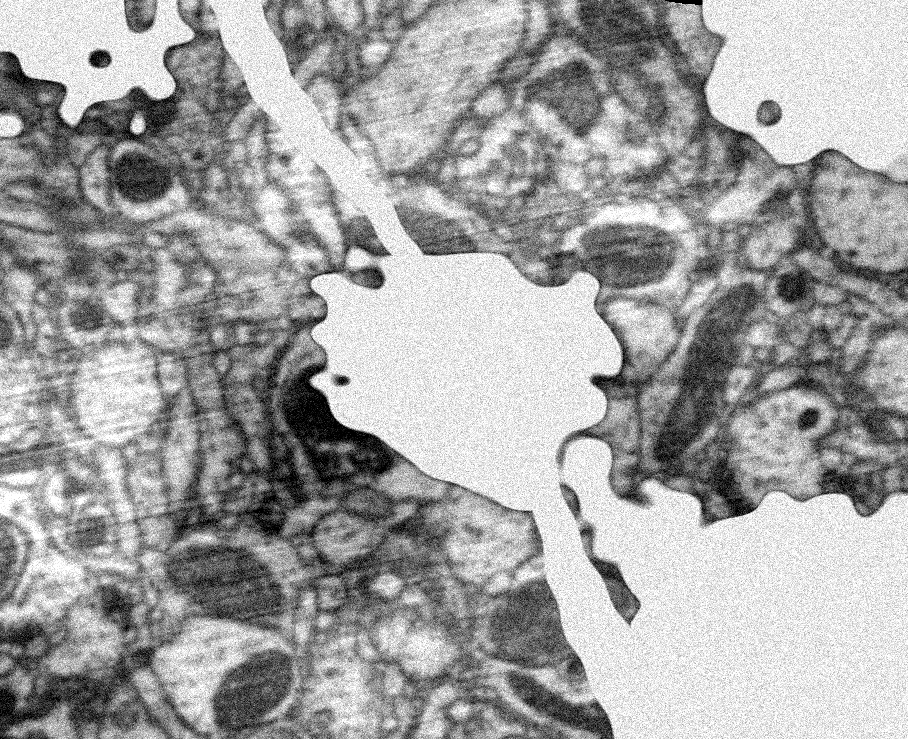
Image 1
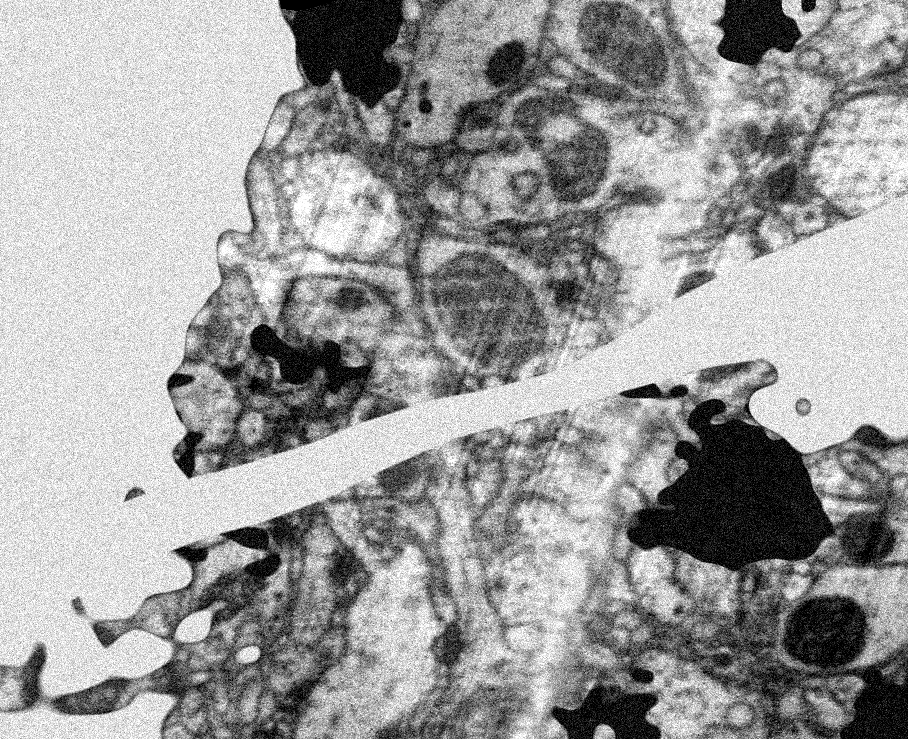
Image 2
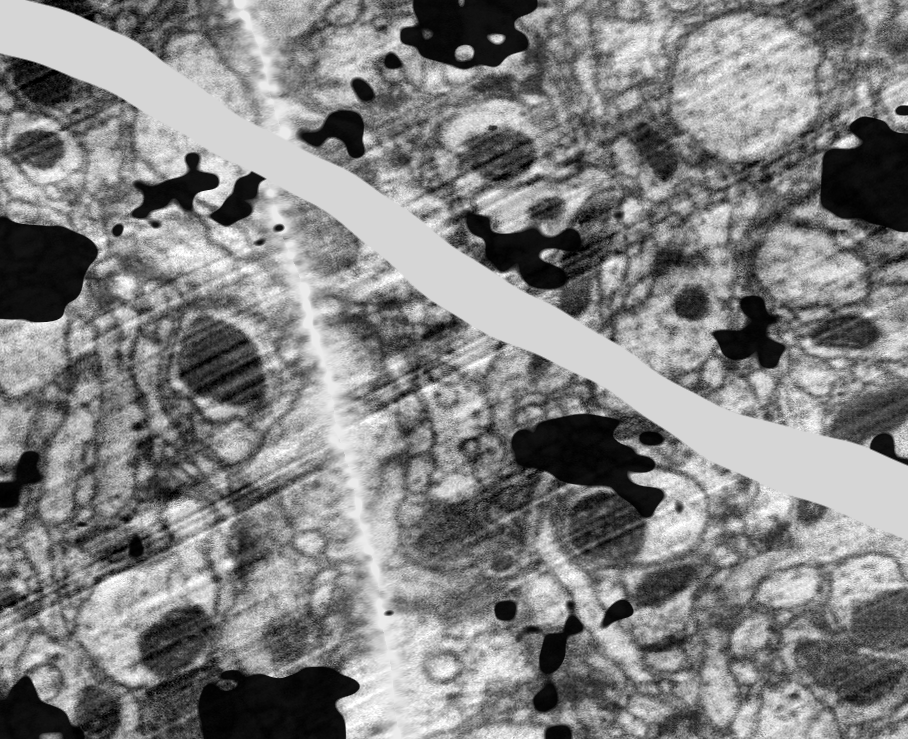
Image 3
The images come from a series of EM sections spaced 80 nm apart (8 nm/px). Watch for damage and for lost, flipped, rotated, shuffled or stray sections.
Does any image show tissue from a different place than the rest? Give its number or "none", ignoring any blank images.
none

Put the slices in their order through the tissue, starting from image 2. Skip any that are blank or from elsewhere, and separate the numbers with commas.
2, 3, 1

